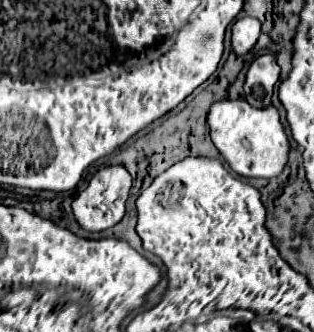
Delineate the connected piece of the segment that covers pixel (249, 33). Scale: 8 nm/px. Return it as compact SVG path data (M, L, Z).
M246 16L232 26L232 48L236 54L246 54L260 36L260 20Z

